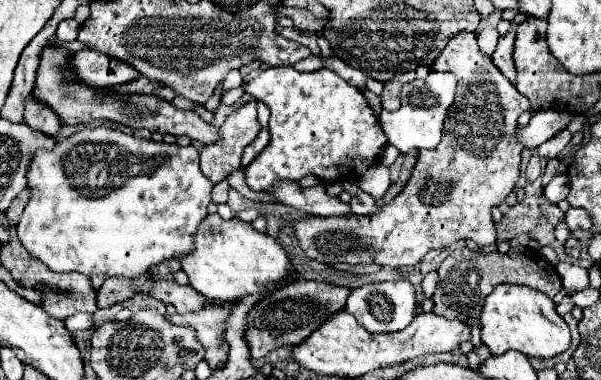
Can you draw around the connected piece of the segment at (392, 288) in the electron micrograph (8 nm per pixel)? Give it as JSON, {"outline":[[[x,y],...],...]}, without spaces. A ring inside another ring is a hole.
{"outline":[[[409,280],[397,282],[381,282],[381,284],[367,284],[361,288],[351,290],[347,298],[345,310],[357,318],[357,322],[373,334],[389,334],[407,328],[415,318],[415,288]]]}

